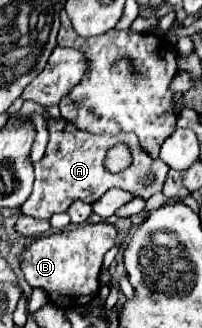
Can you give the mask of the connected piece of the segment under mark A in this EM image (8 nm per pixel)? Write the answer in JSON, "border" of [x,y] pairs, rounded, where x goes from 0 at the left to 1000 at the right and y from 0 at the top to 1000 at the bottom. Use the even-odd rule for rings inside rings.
{"border":[[[257,360],[238,372],[238,402],[248,402],[248,433],[228,451],[228,470],[198,482],[198,494],[168,494],[168,530],[178,530],[168,585],[99,634],[119,659],[158,659],[178,671],[248,671],[257,652],[327,646],[347,622],[376,610],[406,610],[426,622],[495,610],[495,598],[564,567],[644,585],[653,598],[733,610],[752,591],[792,585],[822,555],[822,537],[842,518],[832,500],[802,488],[752,488],[703,457],[673,409],[653,402],[644,409],[624,402],[614,409],[436,409],[426,396],[356,384],[356,372],[317,372],[317,360]],[[584,433],[624,433],[644,445],[663,494],[634,518],[594,530],[545,530],[515,512],[515,482],[525,482],[525,463]],[[743,518],[772,524],[772,555],[743,573],[713,573],[683,561],[683,549]]]}

